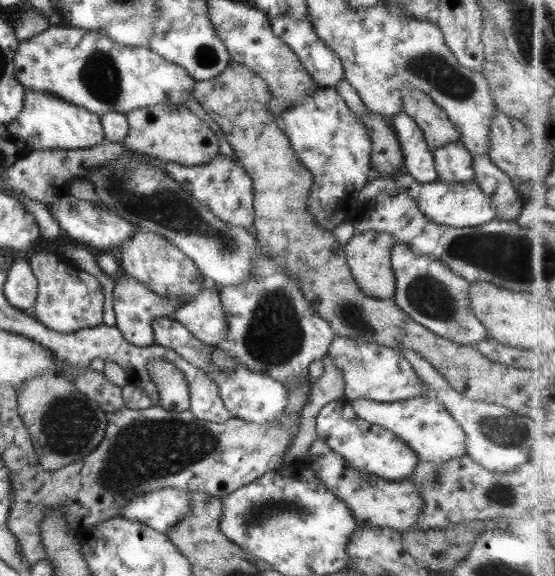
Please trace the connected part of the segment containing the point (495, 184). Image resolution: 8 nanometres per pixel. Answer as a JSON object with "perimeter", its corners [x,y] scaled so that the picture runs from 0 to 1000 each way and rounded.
{"perimeter":[[[876,267],[850,269],[850,309],[879,344],[895,382],[924,384],[941,359],[941,345],[923,313],[895,292]]]}

